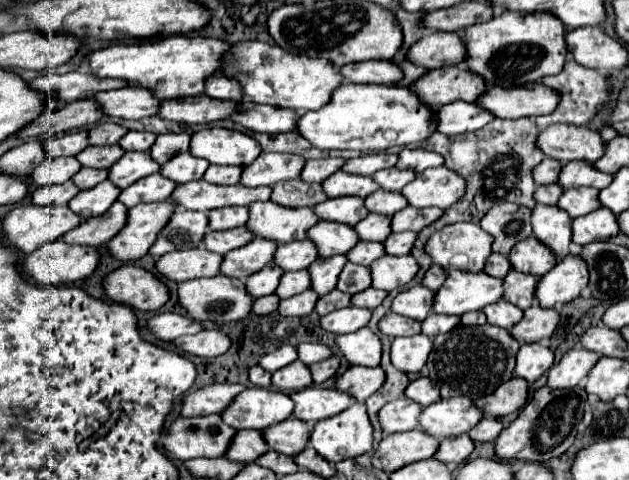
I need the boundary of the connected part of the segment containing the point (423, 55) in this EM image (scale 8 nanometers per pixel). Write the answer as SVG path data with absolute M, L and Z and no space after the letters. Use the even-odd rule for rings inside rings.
M433 31L409 47L407 59L423 69L439 69L463 63L465 47L457 33Z

